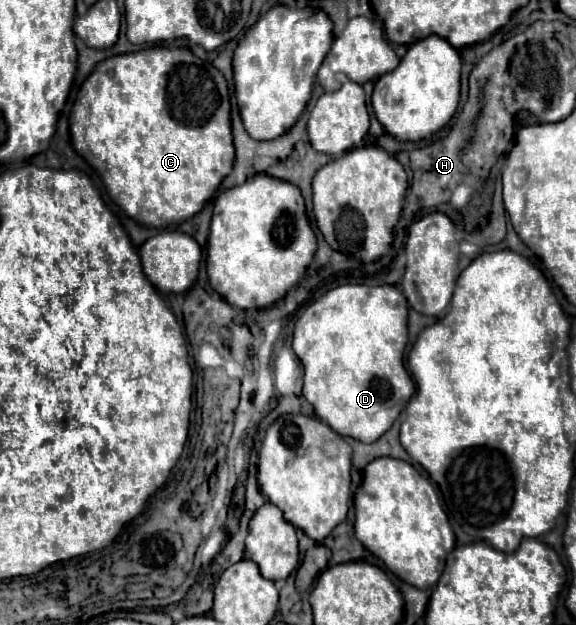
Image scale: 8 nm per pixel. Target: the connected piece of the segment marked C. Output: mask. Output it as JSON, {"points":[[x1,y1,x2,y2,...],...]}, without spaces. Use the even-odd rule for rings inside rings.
{"points":[[144,48,140,52,120,54,112,56,96,66,96,70,86,78,78,92,72,114,70,114,70,134,72,134,72,146,76,152,102,176,106,190,110,198,136,222,144,226,164,228,168,224,180,224,194,214,198,214,204,204,214,196,220,182,232,172,234,166,234,140,232,140,232,128,230,128,230,100,228,100,228,86,220,70,216,70,212,64,196,58,188,48]]}

